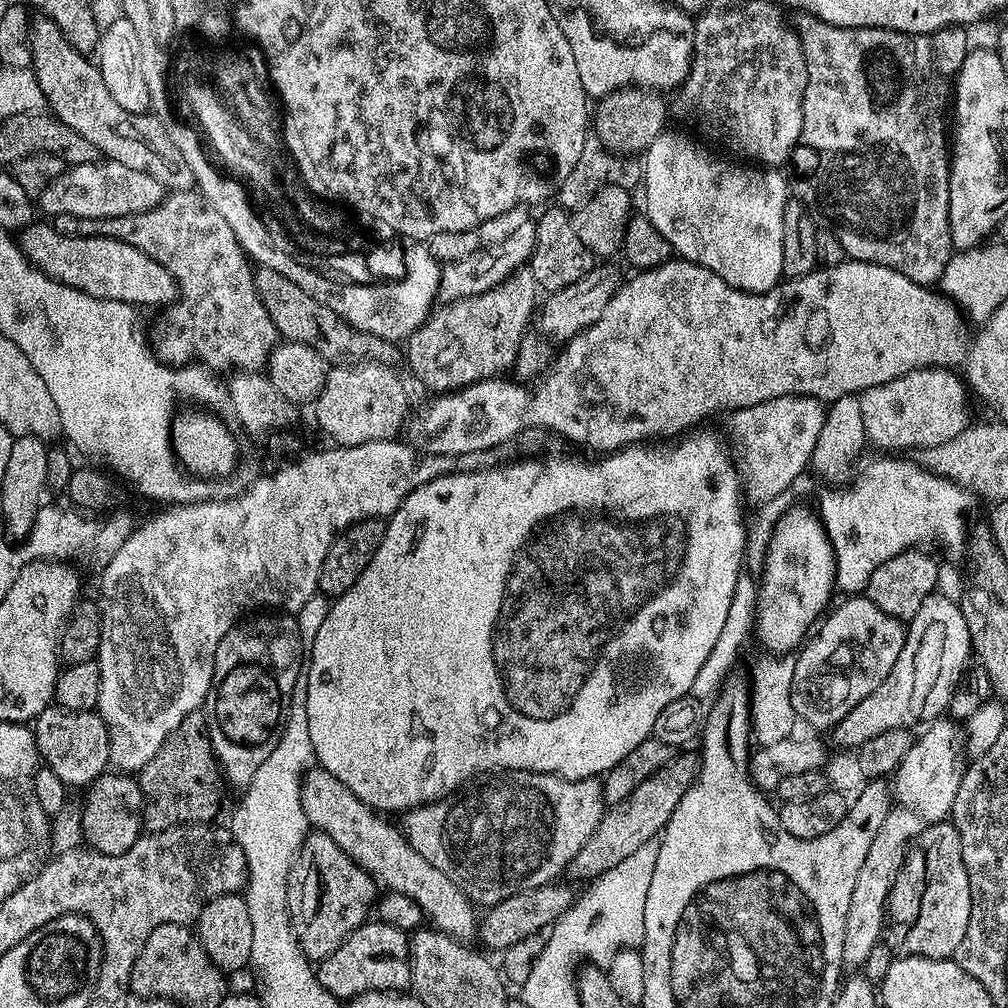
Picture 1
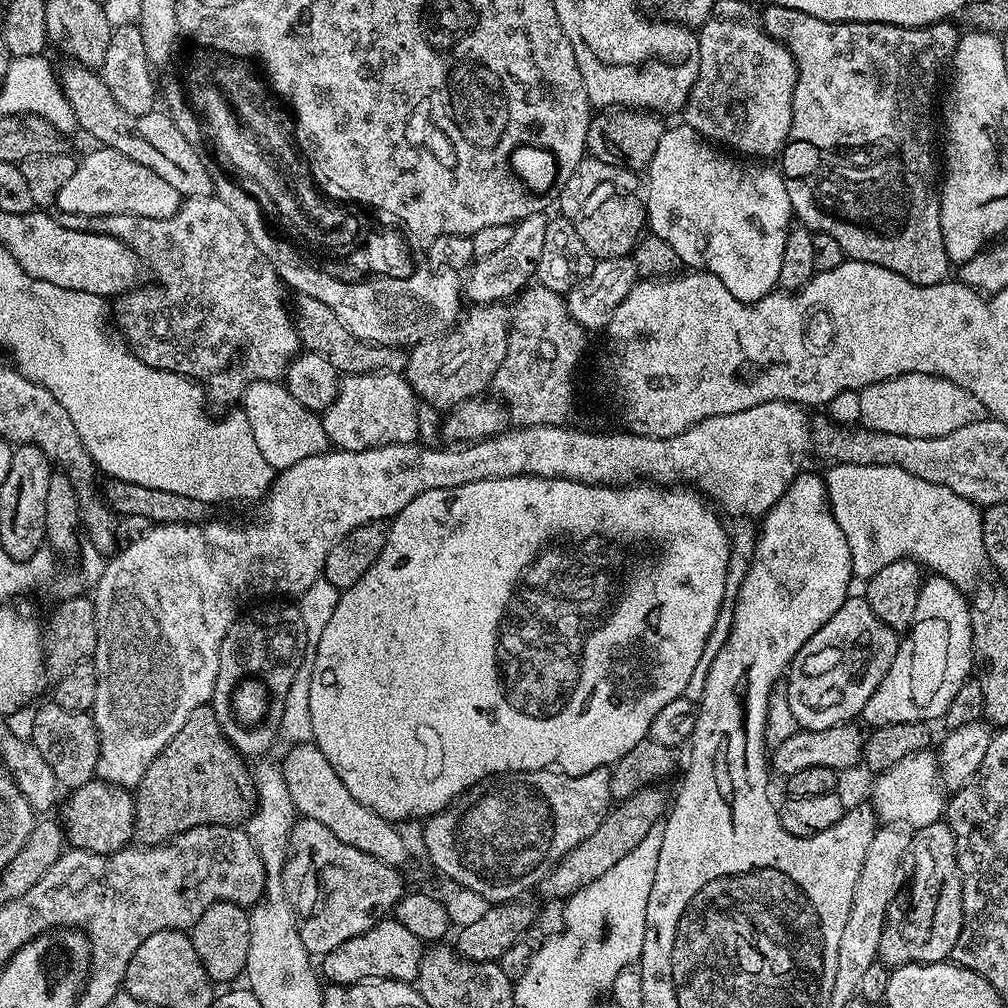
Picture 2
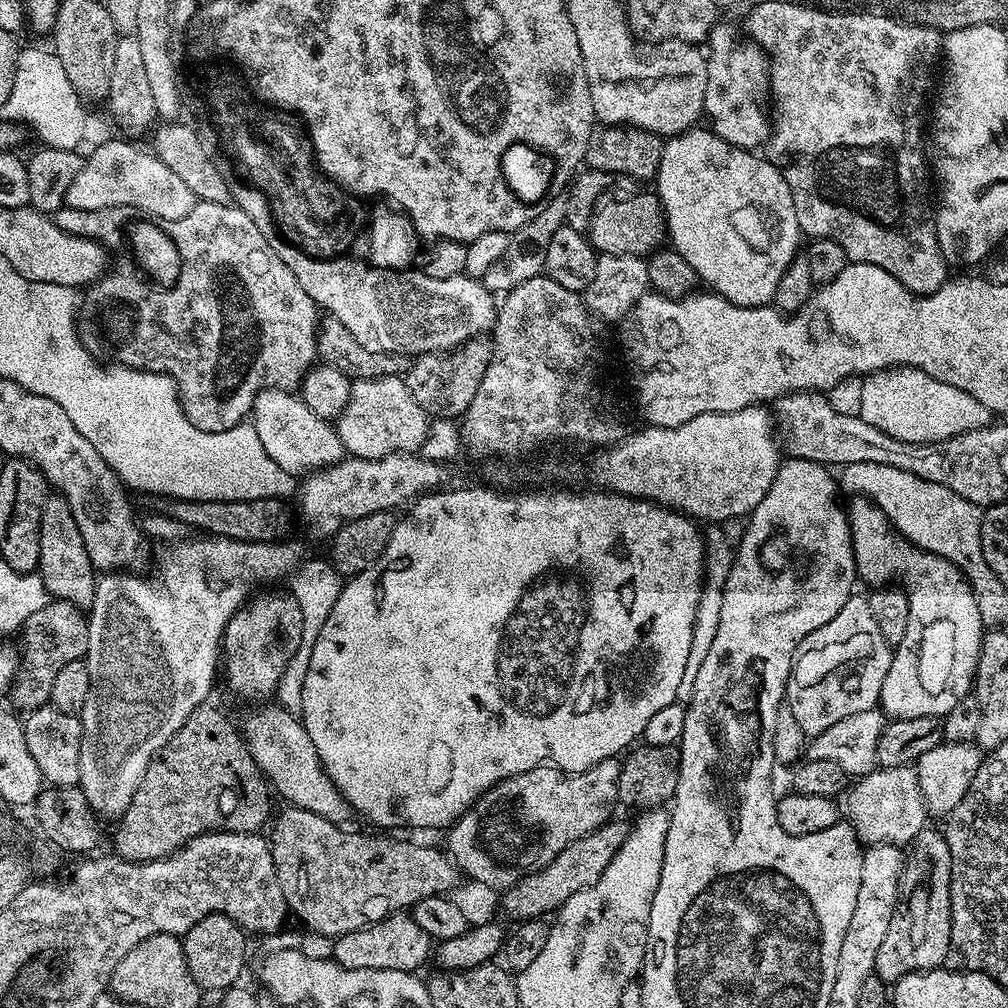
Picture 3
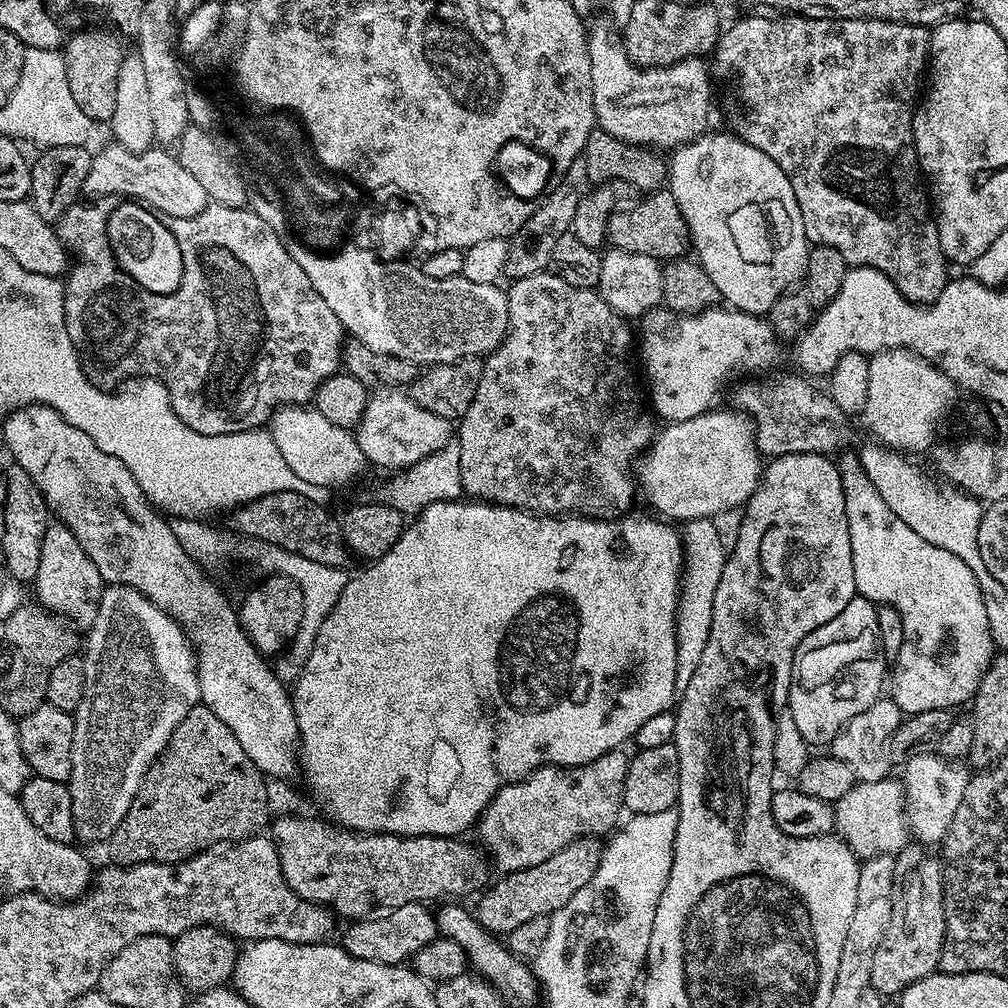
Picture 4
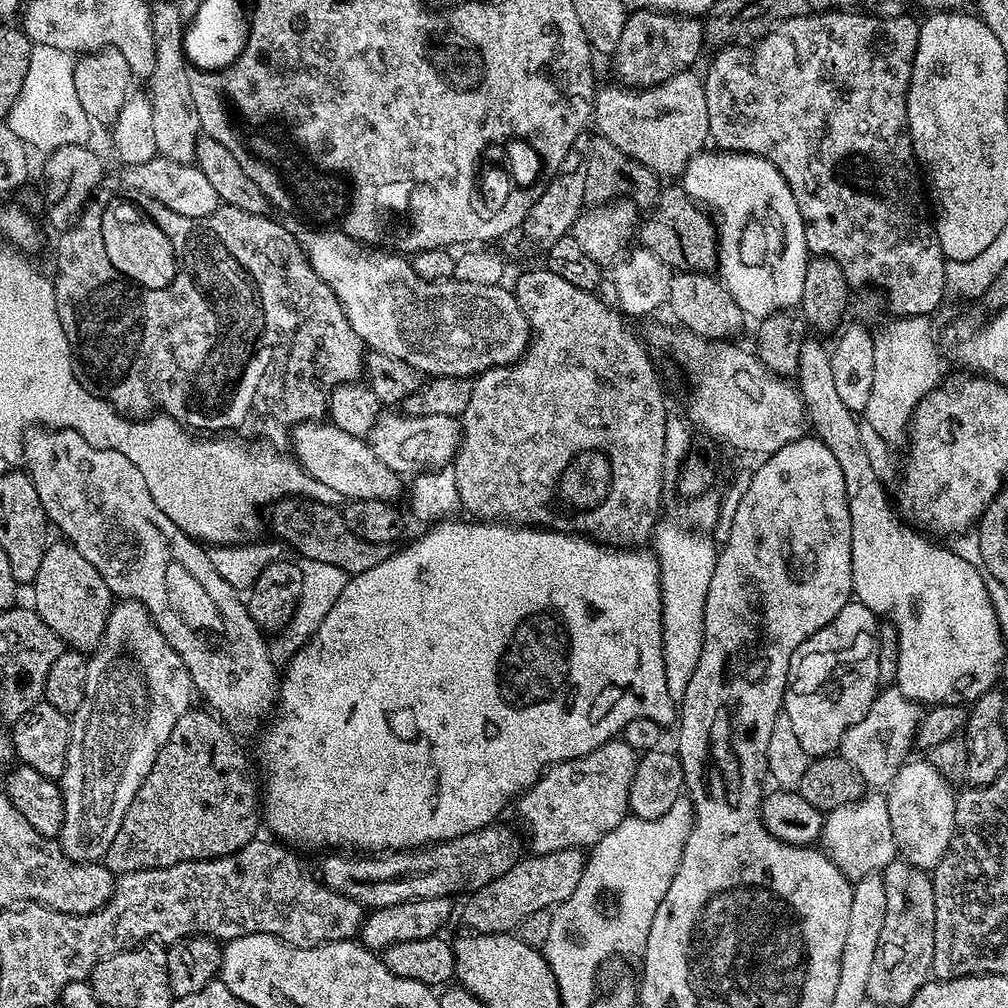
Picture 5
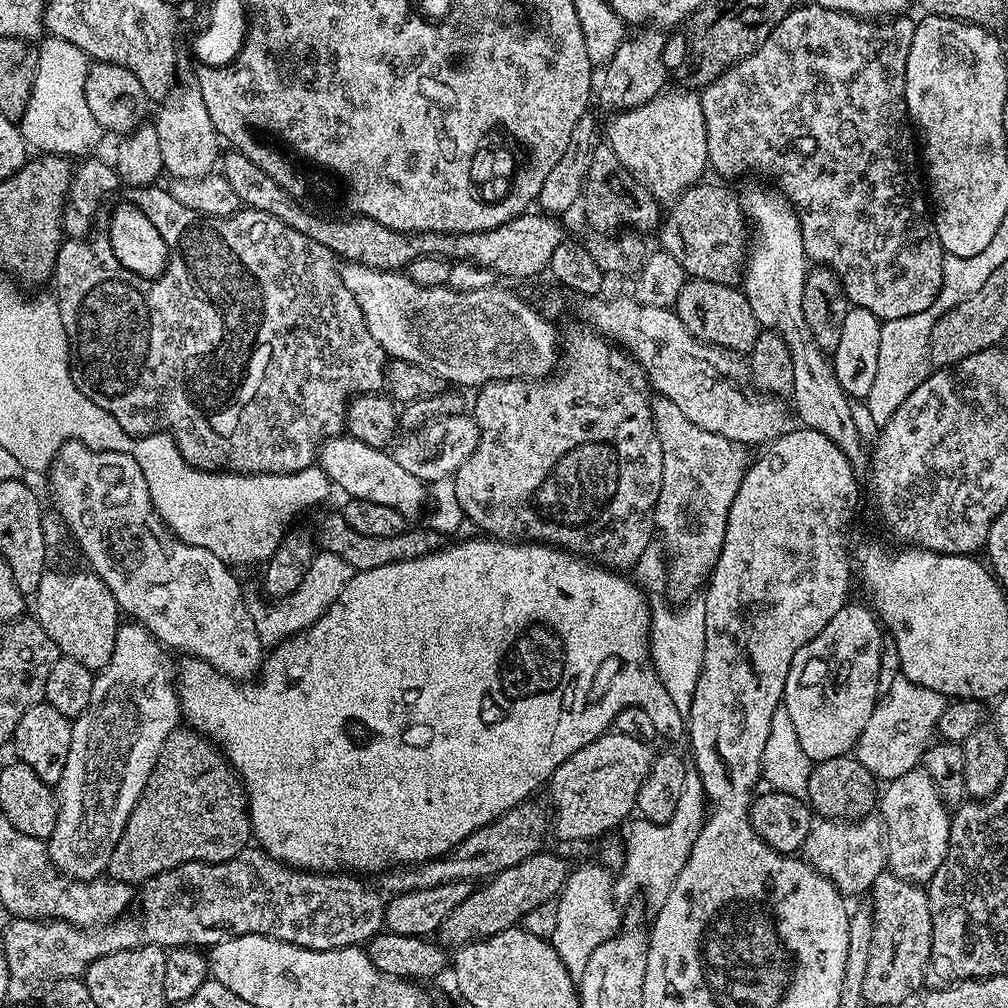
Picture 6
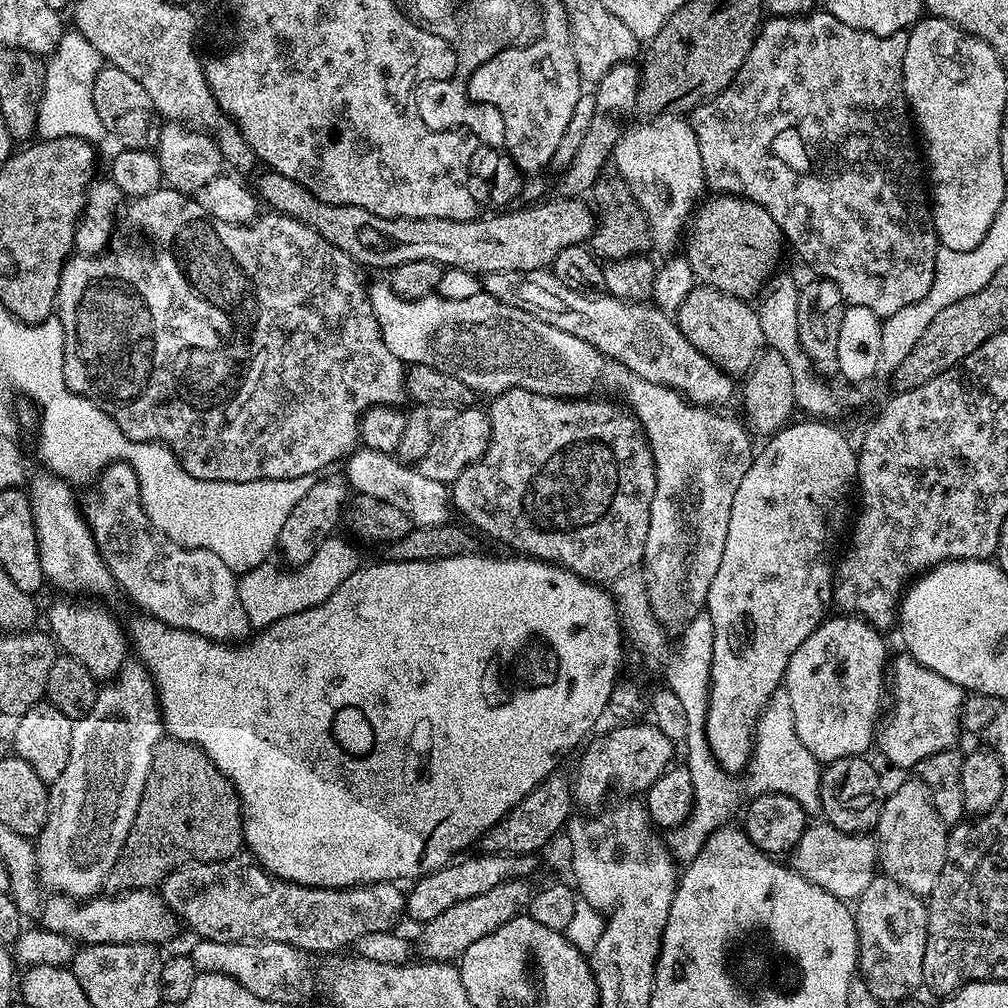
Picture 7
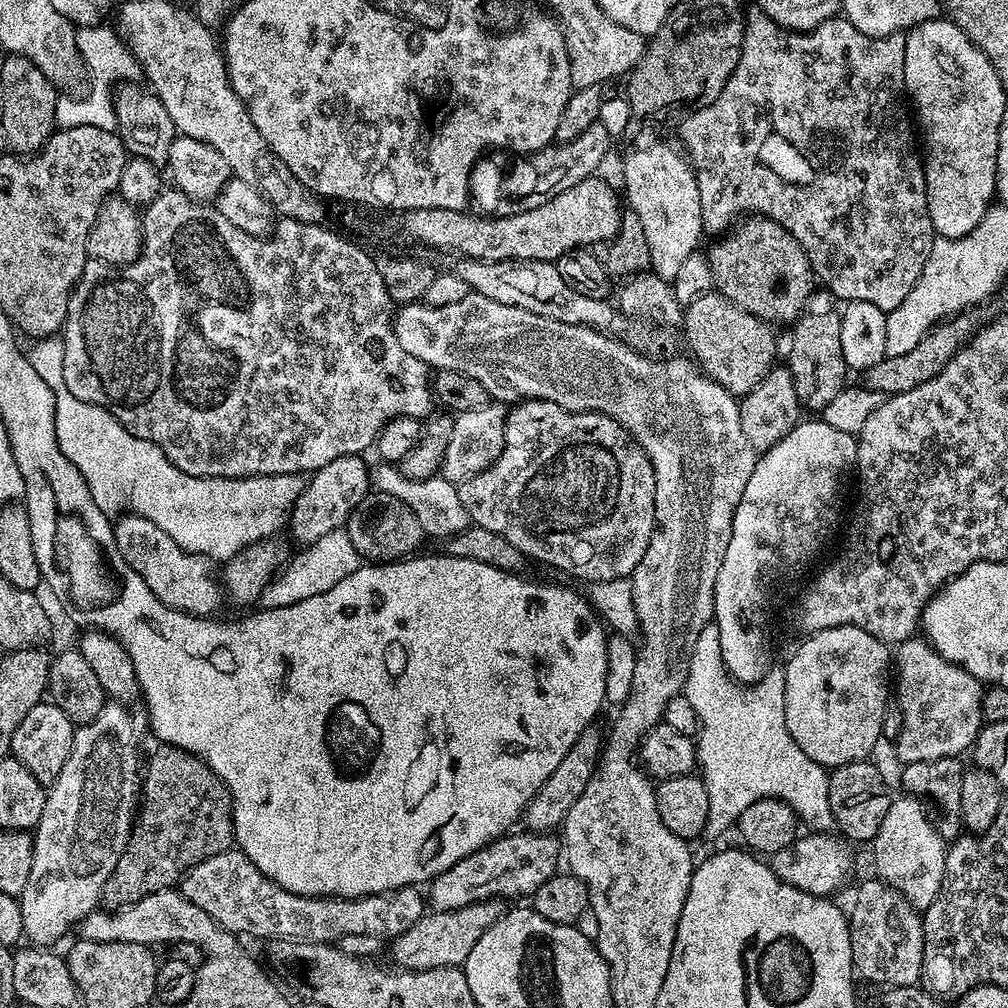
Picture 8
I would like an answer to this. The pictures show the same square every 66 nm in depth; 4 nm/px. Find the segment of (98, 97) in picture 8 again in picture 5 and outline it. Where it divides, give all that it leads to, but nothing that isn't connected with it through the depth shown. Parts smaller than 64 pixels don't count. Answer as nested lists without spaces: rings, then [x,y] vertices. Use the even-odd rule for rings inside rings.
[[[55,46],[33,47],[30,54],[30,70],[26,70],[26,82],[9,110],[6,122],[14,134],[29,149],[37,148],[41,154],[58,150],[62,146],[88,144],[91,141],[93,121],[88,119],[82,102],[78,102],[78,90],[74,90],[73,53],[57,50]]]

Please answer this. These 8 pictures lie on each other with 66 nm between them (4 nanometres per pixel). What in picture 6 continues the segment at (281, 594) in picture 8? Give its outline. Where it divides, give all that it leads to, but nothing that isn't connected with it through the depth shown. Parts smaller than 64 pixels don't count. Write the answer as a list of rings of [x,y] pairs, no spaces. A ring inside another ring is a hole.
[[[320,550],[313,555],[310,570],[306,570],[306,578],[302,578],[302,586],[298,586],[298,590],[294,590],[289,596],[282,596],[275,602],[269,602],[259,595],[258,597],[249,595],[247,601],[250,618],[254,618],[261,645],[275,646],[288,637],[295,636],[297,632],[305,632],[310,625],[318,622],[318,618],[322,618],[322,614],[326,614],[326,610],[330,610],[338,594],[346,590],[346,582],[350,582],[353,575],[354,569],[346,562],[342,562],[338,554]]]

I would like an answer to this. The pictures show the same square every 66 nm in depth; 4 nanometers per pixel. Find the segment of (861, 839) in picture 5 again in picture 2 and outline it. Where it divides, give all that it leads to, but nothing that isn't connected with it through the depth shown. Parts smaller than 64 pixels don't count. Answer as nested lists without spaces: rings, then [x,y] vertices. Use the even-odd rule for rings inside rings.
[[[924,749],[900,759],[890,770],[879,773],[873,779],[870,806],[881,823],[888,826],[899,824],[915,830],[935,824],[943,817],[946,798],[942,794],[937,755]]]

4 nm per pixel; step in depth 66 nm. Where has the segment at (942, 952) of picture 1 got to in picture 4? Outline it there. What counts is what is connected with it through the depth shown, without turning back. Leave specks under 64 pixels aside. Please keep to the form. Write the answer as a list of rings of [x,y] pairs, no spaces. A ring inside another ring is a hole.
[[[912,842],[895,855],[894,910],[890,926],[874,950],[870,986],[885,998],[899,997],[911,984],[931,976],[940,967],[946,934],[944,913],[944,866],[939,855],[919,842]]]

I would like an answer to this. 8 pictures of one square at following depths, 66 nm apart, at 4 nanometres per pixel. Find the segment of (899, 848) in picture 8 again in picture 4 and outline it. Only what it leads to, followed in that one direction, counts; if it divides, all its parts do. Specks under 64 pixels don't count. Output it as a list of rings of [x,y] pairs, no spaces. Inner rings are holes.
[[[931,752],[910,758],[903,765],[904,814],[913,841],[925,846],[936,846],[950,830],[950,822],[954,822],[954,814],[962,803],[962,794],[966,794],[970,779],[969,769],[960,767],[964,766],[949,762],[943,756]]]

